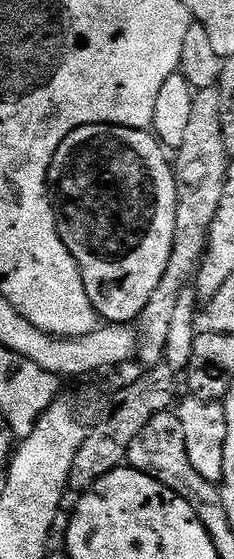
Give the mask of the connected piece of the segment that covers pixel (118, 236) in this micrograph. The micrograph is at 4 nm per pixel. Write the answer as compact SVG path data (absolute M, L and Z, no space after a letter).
M93 123L77 127L56 149L56 157L50 166L49 188L52 192L52 202L56 208L56 218L58 221L58 236L64 241L64 245L72 253L72 257L77 261L78 268L82 271L84 289L92 301L95 312L107 324L110 325L130 325L141 308L145 307L146 301L152 297L154 285L160 283L160 277L164 277L164 269L168 269L168 257L172 253L172 241L176 233L176 205L178 204L178 190L174 180L174 169L171 160L166 160L167 152L161 143L149 130L137 127L114 127L110 123Z

